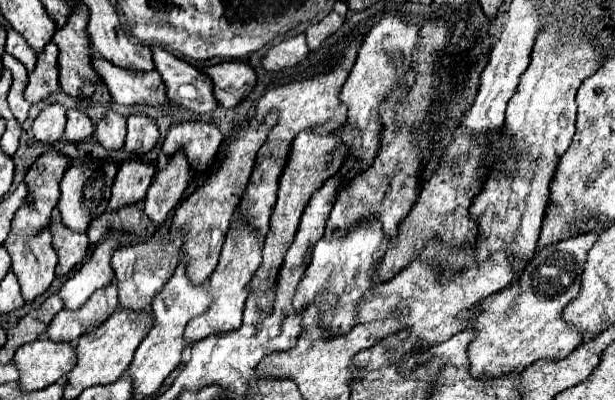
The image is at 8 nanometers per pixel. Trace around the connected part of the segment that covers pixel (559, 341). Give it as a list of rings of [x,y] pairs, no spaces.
[[[589,231],[583,235],[571,237],[567,241],[559,241],[559,245],[555,245],[551,249],[543,249],[543,253],[537,253],[535,259],[531,259],[531,263],[523,269],[521,277],[515,283],[511,283],[503,291],[491,295],[483,303],[483,309],[479,309],[479,313],[473,313],[475,319],[471,321],[471,325],[467,325],[471,329],[475,329],[475,341],[467,349],[469,361],[471,361],[471,375],[499,377],[499,375],[507,375],[513,371],[519,373],[535,359],[567,357],[567,353],[571,353],[573,349],[577,349],[581,345],[583,335],[575,325],[571,325],[563,319],[563,309],[579,295],[583,263],[587,259],[589,249],[597,241],[597,237],[599,237],[599,233]]]

